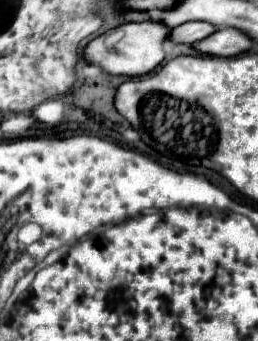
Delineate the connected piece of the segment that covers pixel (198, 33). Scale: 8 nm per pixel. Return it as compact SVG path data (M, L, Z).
M186 22L182 26L176 26L170 32L170 40L172 42L184 42L184 44L192 44L192 42L200 42L204 38L208 38L210 34L214 34L218 28L212 26L210 22Z

